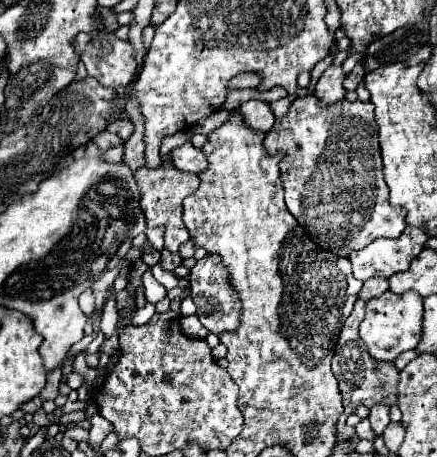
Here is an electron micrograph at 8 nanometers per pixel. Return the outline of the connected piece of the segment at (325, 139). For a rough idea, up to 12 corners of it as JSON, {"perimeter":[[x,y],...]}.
{"perimeter":[[291,102],[283,150],[289,212],[347,258],[399,238],[373,102]]}

